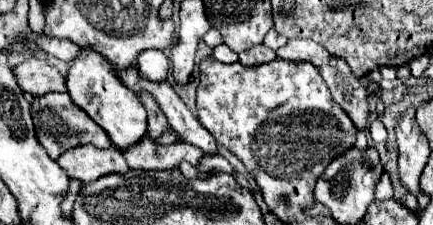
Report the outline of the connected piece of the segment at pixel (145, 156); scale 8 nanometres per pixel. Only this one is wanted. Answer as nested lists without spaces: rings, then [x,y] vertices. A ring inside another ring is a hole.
[[[143,137],[139,143],[131,145],[127,151],[123,151],[123,157],[127,159],[131,169],[171,169],[179,165],[181,161],[189,161],[191,165],[197,165],[203,157],[203,151],[197,147],[177,141],[173,145],[159,145],[151,137]]]

